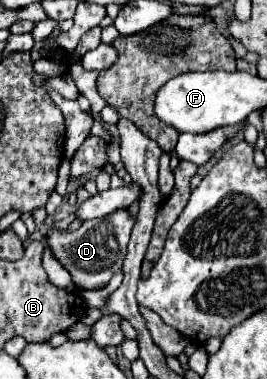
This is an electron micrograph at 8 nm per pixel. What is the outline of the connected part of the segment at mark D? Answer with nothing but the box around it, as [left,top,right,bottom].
[46,210,134,290]

